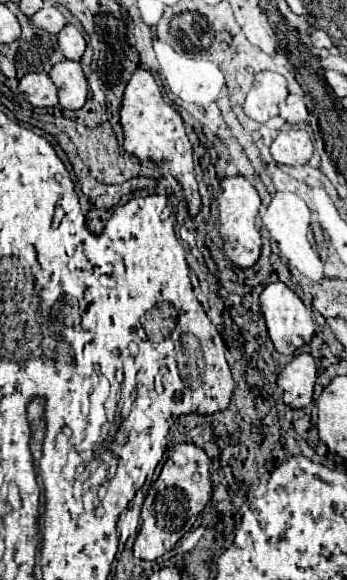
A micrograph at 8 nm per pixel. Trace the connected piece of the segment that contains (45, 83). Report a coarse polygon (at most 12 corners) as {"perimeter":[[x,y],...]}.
{"perimeter":[[27,73],[19,91],[33,107],[57,105],[45,73]]}

